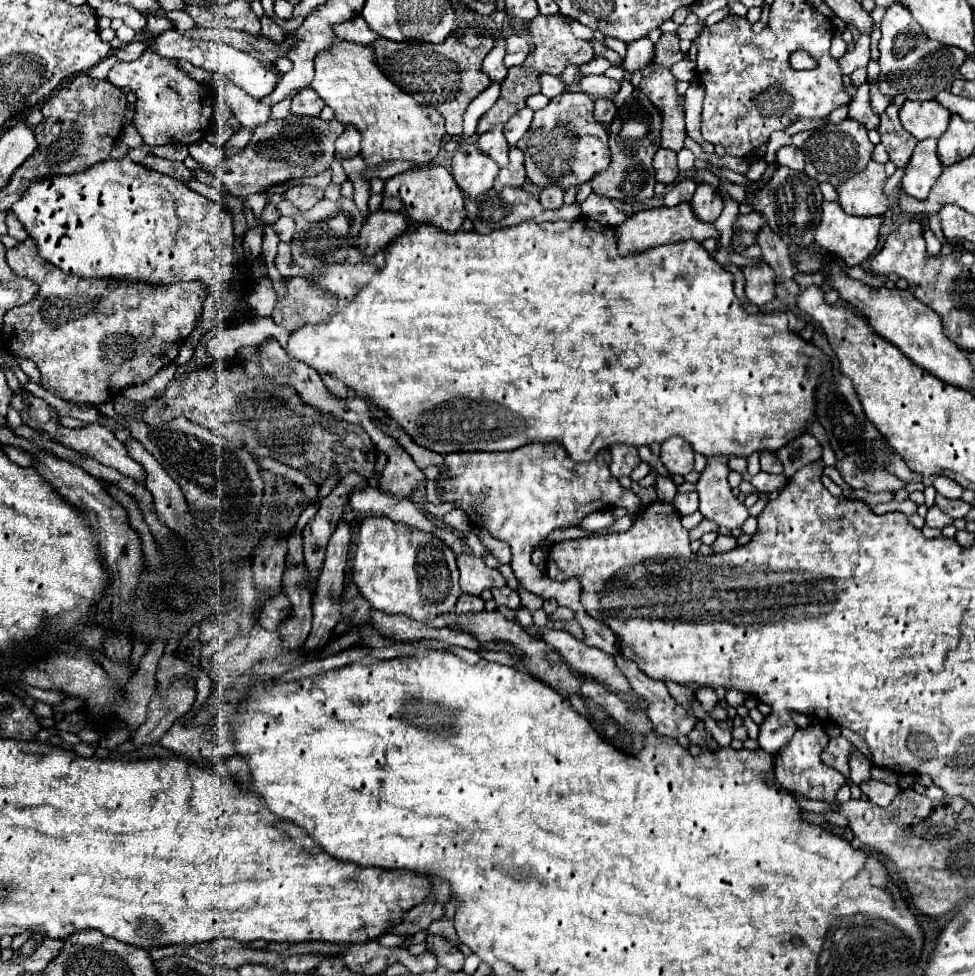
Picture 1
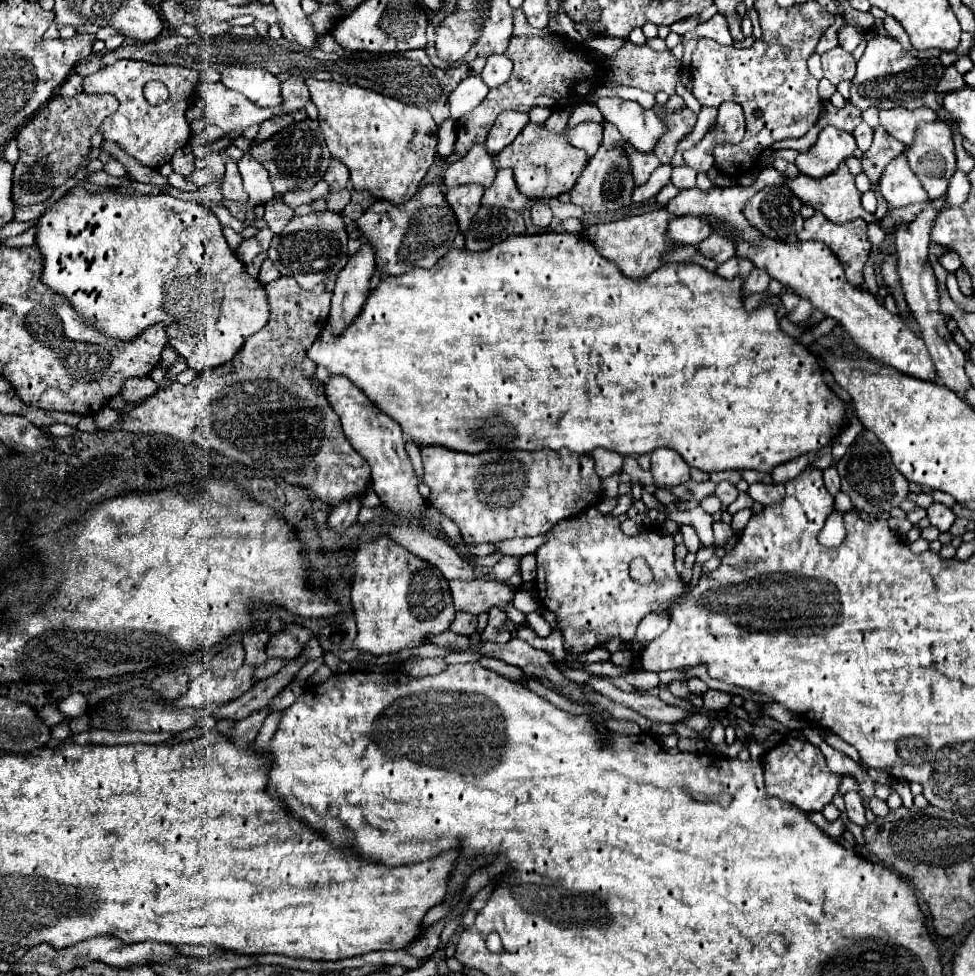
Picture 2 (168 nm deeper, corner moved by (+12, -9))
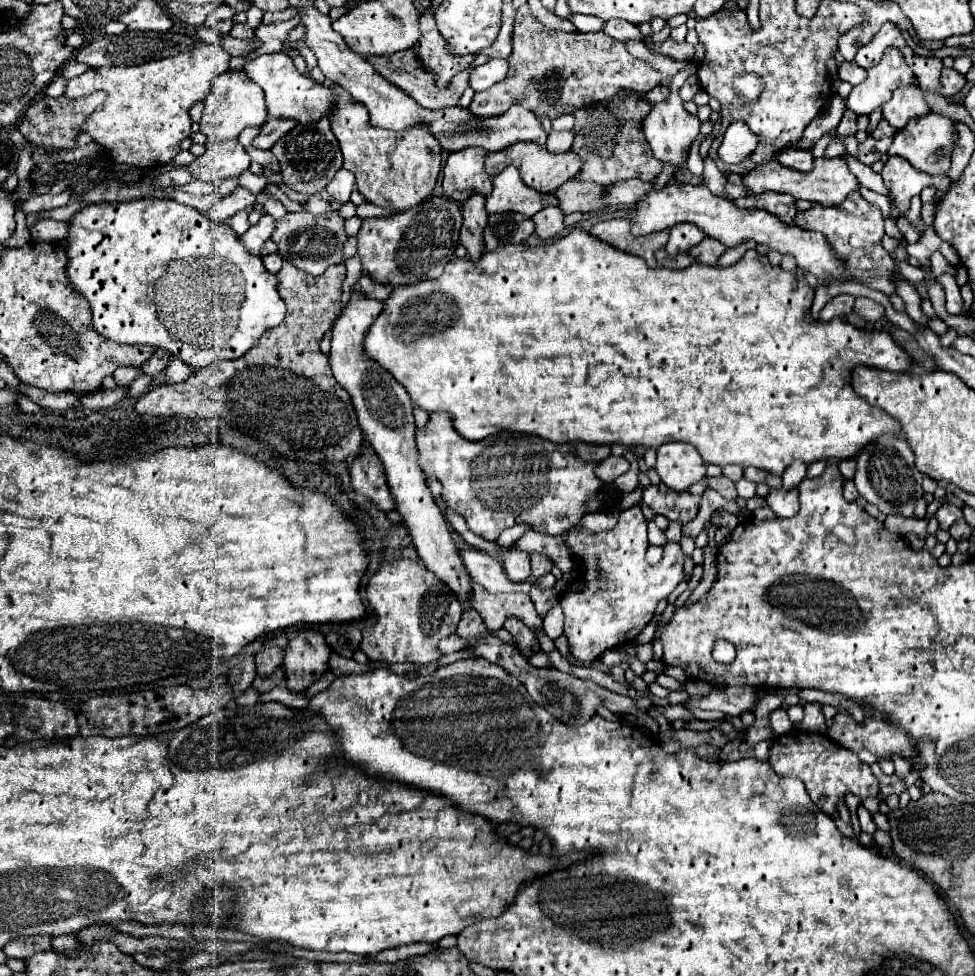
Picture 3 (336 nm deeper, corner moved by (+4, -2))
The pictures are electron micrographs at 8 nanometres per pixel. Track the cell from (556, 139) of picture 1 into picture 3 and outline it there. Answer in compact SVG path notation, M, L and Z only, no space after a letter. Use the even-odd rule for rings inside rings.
M517 142L517 144L513 144L513 146L509 146L509 148L499 150L499 152L489 152L487 158L485 158L485 170L489 170L489 172L495 174L495 176L497 176L503 168L507 168L507 166L511 166L511 164L519 168L521 178L523 178L523 182L525 182L529 188L533 188L533 190L537 190L537 192L545 192L545 194L557 190L563 182L567 182L567 180L571 180L573 176L577 176L577 172L579 172L581 166L583 166L579 154L573 152L573 150L563 152L563 154L549 154L547 146L537 146L537 144L533 144L533 142Z

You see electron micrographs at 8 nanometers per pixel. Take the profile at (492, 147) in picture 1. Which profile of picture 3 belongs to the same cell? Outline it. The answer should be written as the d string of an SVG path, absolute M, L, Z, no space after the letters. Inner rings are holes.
M471 146L459 152L451 152L443 168L443 192L455 202L465 202L473 192L485 196L491 194L493 176L485 170L487 150L481 146Z

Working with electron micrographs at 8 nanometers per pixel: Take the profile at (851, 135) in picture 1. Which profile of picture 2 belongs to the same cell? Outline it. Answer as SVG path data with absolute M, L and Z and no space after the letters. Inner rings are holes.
M825 127L819 133L819 139L811 147L811 151L799 153L795 165L801 173L813 179L821 179L833 173L839 167L839 163L853 155L855 147L855 137L851 133L841 131L837 127Z

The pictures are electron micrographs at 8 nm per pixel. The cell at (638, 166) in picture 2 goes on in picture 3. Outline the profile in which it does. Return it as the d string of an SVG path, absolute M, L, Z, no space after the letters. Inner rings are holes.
M625 90L605 102L595 102L593 106L583 106L577 110L573 126L573 150L577 150L583 160L579 178L605 186L629 178L653 182L653 178L659 174L659 160L653 158L653 152L641 134L641 114L647 114L649 110L651 106L643 100L625 98Z

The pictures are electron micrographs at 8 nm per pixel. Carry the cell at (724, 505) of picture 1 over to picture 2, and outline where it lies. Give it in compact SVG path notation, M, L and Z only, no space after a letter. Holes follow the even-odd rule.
M723 521L713 523L713 531L715 531L715 543L717 543L719 547L725 547L725 543L727 543L727 541L731 539L731 535L733 535L731 525L727 525L727 523L723 523Z

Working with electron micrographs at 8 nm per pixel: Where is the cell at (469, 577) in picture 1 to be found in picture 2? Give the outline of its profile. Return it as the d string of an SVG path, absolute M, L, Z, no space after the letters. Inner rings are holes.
M449 581L453 603L457 611L467 611L473 615L489 613L491 607L499 607L501 611L507 611L509 603L513 601L515 591L511 585L503 585L499 581Z

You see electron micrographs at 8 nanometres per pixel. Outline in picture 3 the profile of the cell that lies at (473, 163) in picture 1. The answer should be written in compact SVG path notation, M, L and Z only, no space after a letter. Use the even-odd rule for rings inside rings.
M475 192L463 204L463 228L459 234L461 244L467 248L467 256L477 260L483 254L483 228L487 222L485 196Z

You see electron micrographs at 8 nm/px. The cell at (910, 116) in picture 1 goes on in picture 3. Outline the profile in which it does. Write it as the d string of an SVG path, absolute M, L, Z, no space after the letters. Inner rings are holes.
M917 86L905 90L895 90L893 98L883 104L883 118L895 128L903 130L911 118L929 114L929 106L923 98L923 92Z

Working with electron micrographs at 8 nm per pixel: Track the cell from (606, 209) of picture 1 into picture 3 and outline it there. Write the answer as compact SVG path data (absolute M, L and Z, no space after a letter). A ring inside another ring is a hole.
M507 166L493 180L493 192L487 196L487 212L521 212L533 216L547 206L559 206L559 198L553 194L541 194L525 186L521 174L515 166Z

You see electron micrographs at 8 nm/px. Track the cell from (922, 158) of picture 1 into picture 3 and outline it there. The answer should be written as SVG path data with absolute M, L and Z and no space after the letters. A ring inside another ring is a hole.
M889 156L889 160L883 166L883 182L889 188L893 200L897 202L897 208L905 212L909 208L909 200L915 194L921 194L925 186L947 190L951 178L929 178L921 174L917 168L913 168L905 158Z

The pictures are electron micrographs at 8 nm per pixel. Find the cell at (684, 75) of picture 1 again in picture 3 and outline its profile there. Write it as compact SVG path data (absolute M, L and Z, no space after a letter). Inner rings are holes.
M709 156L704 159L703 184L705 184L715 196L727 198L725 192L723 192L723 188L725 188L725 184L727 184L727 174L721 172Z

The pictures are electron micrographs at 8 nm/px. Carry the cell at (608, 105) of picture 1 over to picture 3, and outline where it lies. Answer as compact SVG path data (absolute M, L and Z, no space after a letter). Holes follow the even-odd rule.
M561 130L561 132L551 132L547 138L547 148L549 152L567 152L573 144L575 132L573 130Z

